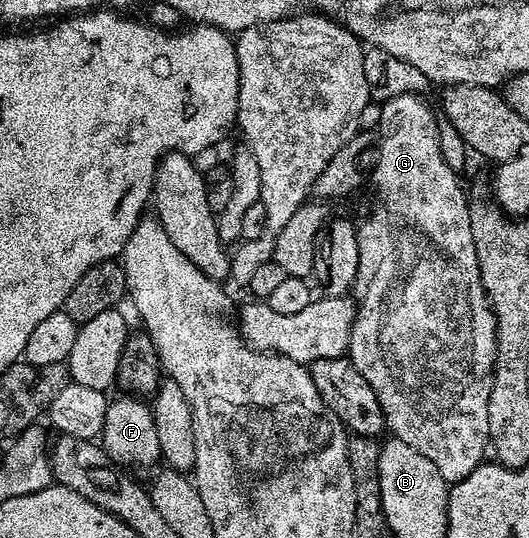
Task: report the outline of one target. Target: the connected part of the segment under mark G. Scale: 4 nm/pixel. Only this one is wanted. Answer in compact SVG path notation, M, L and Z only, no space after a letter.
M408 92L384 101L381 108L382 140L375 144L377 157L373 160L373 192L377 201L373 209L357 224L359 238L359 270L351 289L355 301L357 317L353 320L353 328L349 332L349 350L347 358L367 378L371 390L379 398L379 406L385 415L386 429L396 439L407 442L407 446L415 446L419 454L431 458L444 478L445 483L452 486L467 478L471 470L475 470L486 459L490 447L489 423L487 422L487 406L491 402L493 389L493 371L497 365L497 317L493 315L493 307L489 305L489 295L485 293L483 278L479 272L479 258L475 250L475 238L471 238L471 218L469 217L469 196L461 189L458 173L447 166L443 158L443 150L439 146L438 117L433 116L429 104L420 95Z

